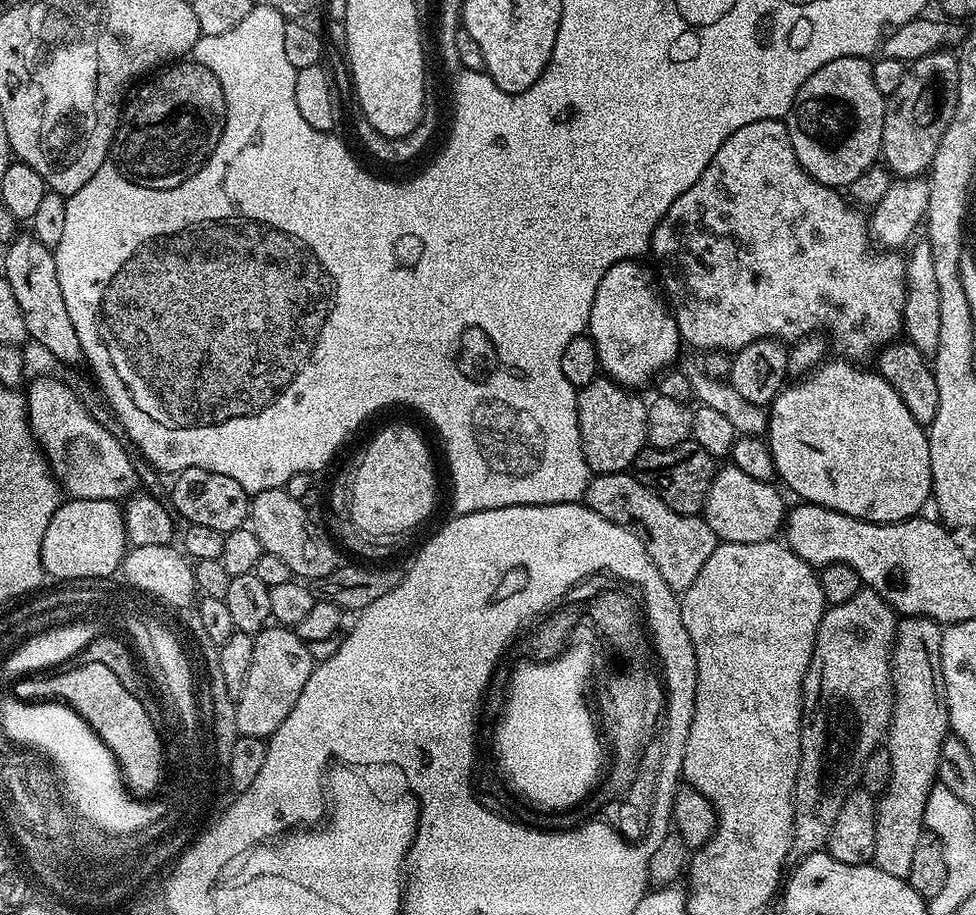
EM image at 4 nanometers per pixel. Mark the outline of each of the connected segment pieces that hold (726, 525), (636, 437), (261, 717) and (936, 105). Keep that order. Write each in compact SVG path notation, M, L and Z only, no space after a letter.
M721 467L712 480L704 503L702 518L714 530L717 541L725 544L749 544L771 540L781 531L786 519L786 507L775 483L750 478L741 468Z
M600 374L576 393L578 430L582 438L582 454L593 473L628 472L635 465L638 454L648 444L648 404L640 401L635 391L623 388L614 380Z
M269 626L255 633L250 674L246 674L242 694L234 700L239 735L272 736L282 726L286 714L294 710L294 702L298 702L298 694L302 694L302 686L306 686L313 667L307 644L291 627Z
M952 50L926 54L907 65L902 86L887 97L884 106L880 151L883 163L893 177L923 177L931 169L942 134L946 134L958 106L959 73L960 61Z

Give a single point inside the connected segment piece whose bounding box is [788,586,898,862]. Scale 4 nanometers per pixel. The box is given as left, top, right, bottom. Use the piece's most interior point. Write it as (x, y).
(848, 697)

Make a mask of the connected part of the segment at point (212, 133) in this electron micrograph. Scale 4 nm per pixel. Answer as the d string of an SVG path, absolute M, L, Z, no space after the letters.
M176 62L165 67L156 74L161 76L153 75L144 82L149 84L141 83L141 88L135 89L136 97L134 92L131 99L123 105L120 124L112 142L111 153L115 163L136 183L150 189L172 189L192 176L208 159L218 138L222 138L224 133L226 98L222 94L218 78L214 78L214 74L206 66L195 62L184 63L188 62Z

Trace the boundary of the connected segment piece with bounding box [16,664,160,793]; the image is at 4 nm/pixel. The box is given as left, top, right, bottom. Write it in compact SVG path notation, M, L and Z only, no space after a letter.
M92 664L92 668L80 668L80 672L68 672L68 676L56 676L56 680L31 680L28 676L28 684L20 684L16 688L20 696L29 696L31 700L36 694L52 694L52 702L59 702L73 708L76 713L86 721L94 730L96 737L118 758L119 764L124 764L124 772L128 772L130 792L138 793L145 790L154 773L160 771L160 744L156 744L156 732L152 732L152 725L148 724L148 716L144 716L144 709L120 684L116 684L116 676L108 672L108 668L100 668L100 664Z

